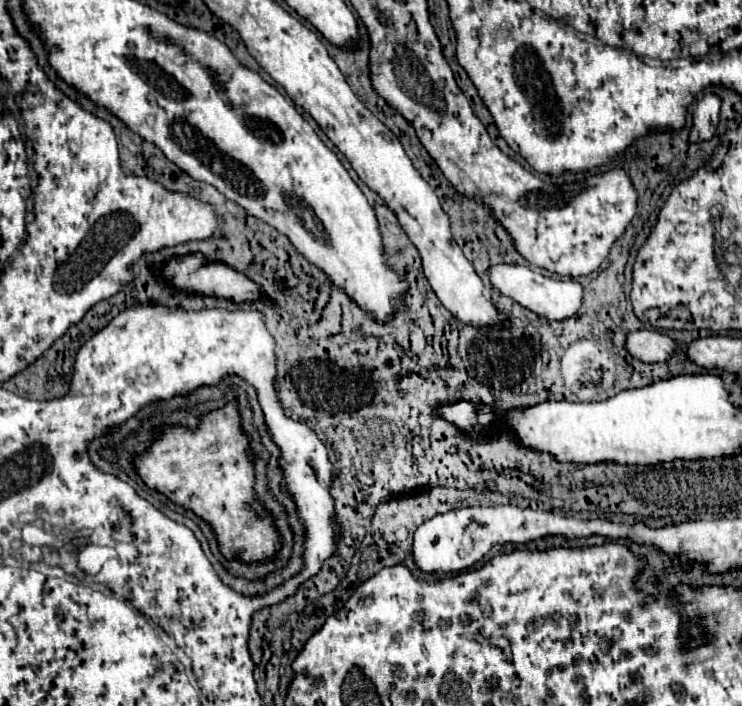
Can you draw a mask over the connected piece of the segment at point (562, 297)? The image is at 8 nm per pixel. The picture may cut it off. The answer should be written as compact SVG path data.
M494 264L488 268L488 278L500 294L512 298L520 306L524 306L524 308L528 308L528 310L532 310L532 312L536 312L548 320L570 318L580 308L582 284L578 284L574 280L550 278L550 276L540 274L540 272L534 272L528 266L518 266L518 264Z

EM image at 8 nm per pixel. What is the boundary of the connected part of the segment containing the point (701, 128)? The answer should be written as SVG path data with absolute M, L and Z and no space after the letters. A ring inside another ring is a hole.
M714 92L706 94L696 104L694 122L692 122L692 128L690 128L690 134L688 134L690 144L710 140L716 134L716 128L718 128L718 122L720 122L720 106L722 106L722 98Z

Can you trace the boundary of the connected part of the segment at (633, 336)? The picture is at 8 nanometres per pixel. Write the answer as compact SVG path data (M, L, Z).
M636 330L626 336L626 350L640 362L664 362L674 352L674 340L656 330Z

